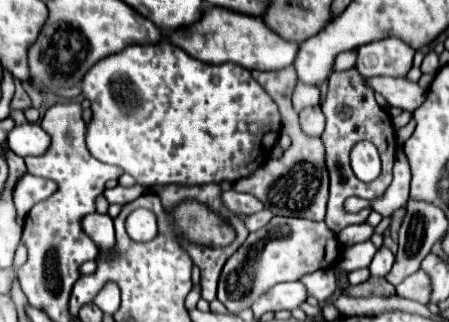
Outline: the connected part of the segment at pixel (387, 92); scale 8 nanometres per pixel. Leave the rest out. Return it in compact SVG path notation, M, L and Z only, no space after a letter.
M369 78L367 84L379 92L389 106L397 106L401 110L413 112L415 108L419 108L423 104L423 100L427 98L427 92L417 84L411 82L407 78Z

